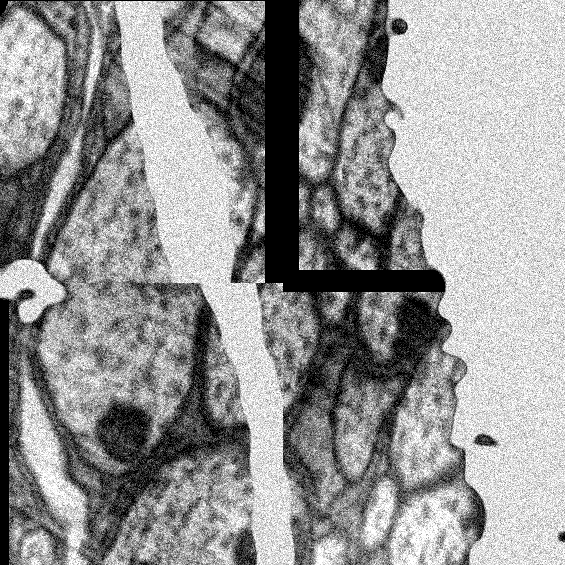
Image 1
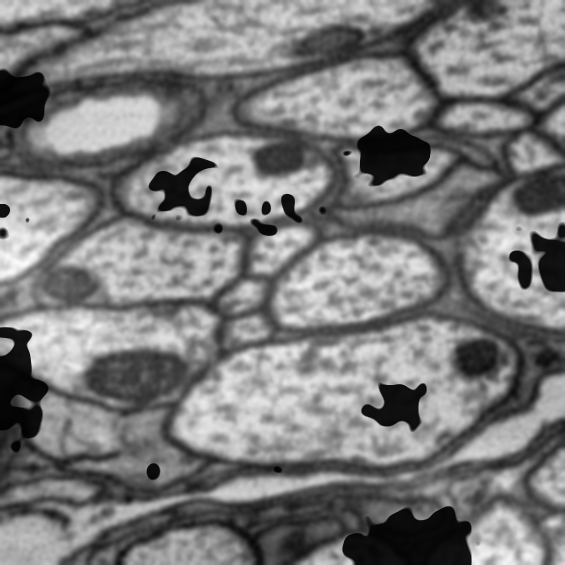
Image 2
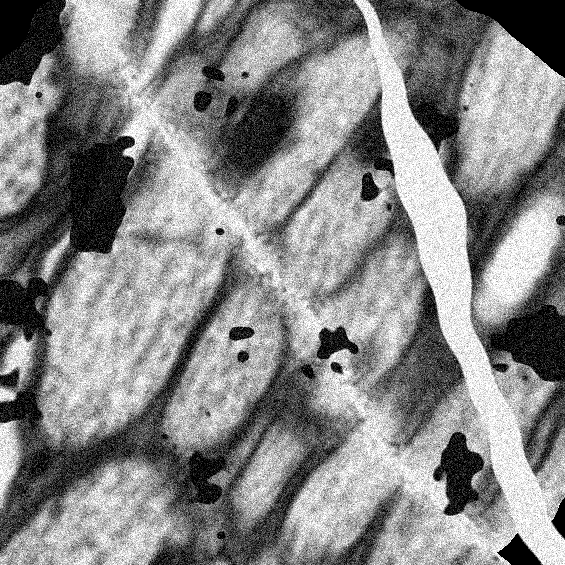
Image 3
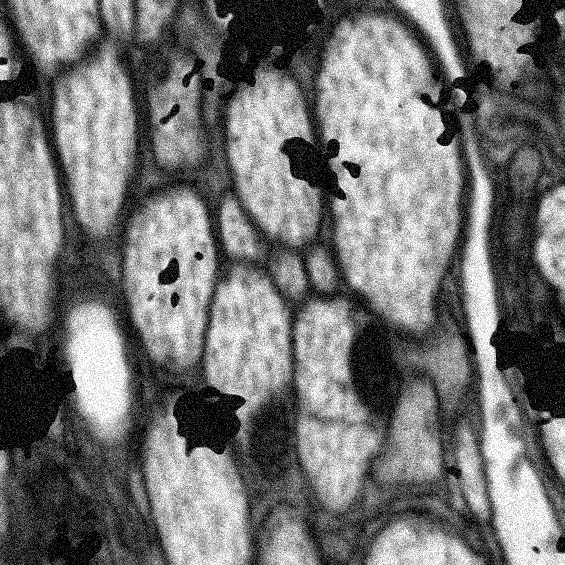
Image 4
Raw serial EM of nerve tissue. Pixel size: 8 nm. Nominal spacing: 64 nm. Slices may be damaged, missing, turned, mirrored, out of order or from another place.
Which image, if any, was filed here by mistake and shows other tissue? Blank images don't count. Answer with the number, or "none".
none

